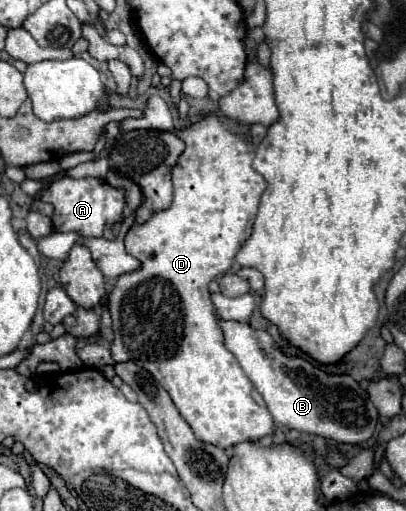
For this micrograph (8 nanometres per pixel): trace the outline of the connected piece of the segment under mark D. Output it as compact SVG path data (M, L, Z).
M214 115L178 131L176 135L186 143L186 149L172 171L174 201L170 209L154 213L144 225L130 227L124 239L126 251L142 261L142 269L118 277L114 291L108 297L108 309L114 321L114 341L110 351L116 363L132 361L154 375L154 379L170 393L196 439L228 449L240 441L262 439L272 431L274 419L266 407L260 407L252 399L250 379L244 375L236 357L224 347L208 283L230 269L236 251L252 233L260 195L268 183L252 169L252 143L246 141L244 135L232 135Z

